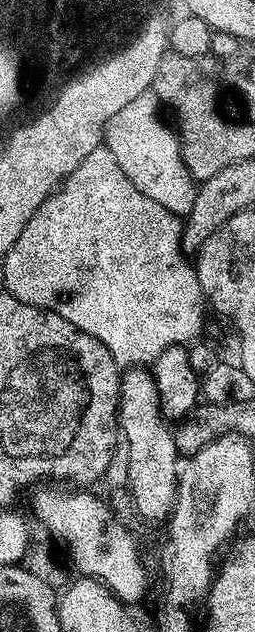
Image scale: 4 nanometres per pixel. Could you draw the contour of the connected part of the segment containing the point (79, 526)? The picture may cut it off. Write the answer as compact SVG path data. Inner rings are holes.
M44 485L37 491L40 492L32 499L32 511L37 521L64 546L69 561L82 574L105 583L120 598L117 600L121 604L142 602L148 591L148 571L140 560L135 537L112 520L111 509L88 489Z

